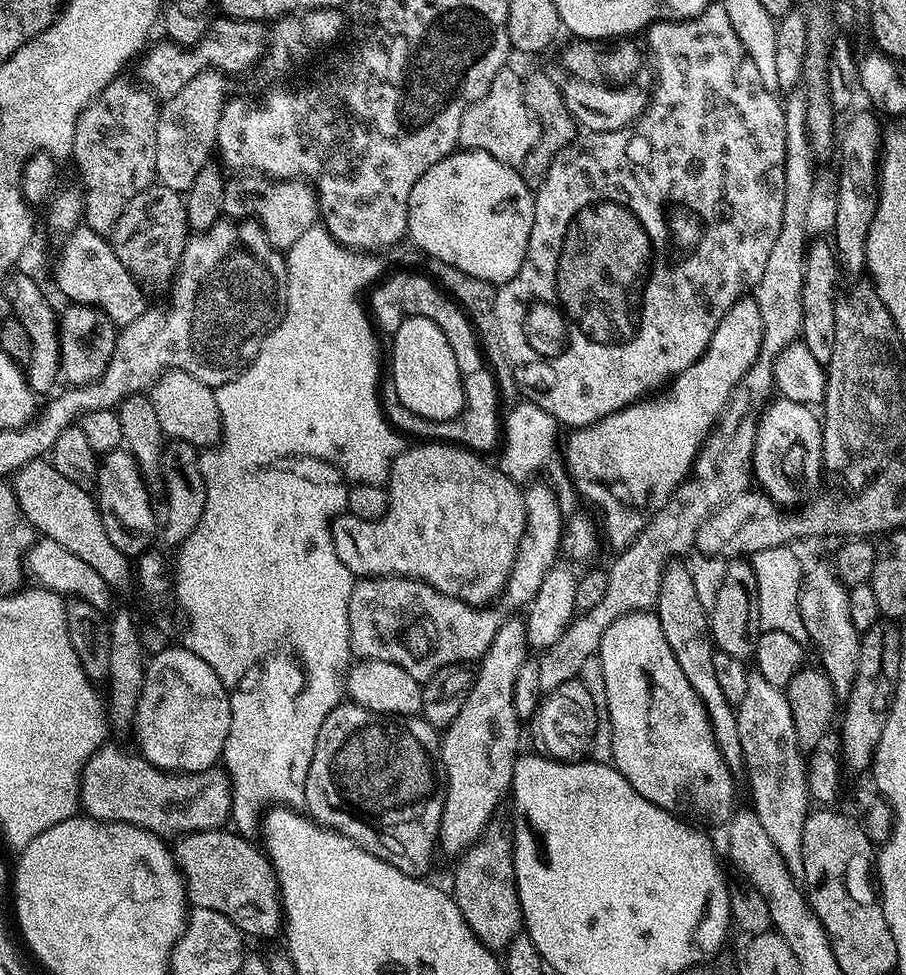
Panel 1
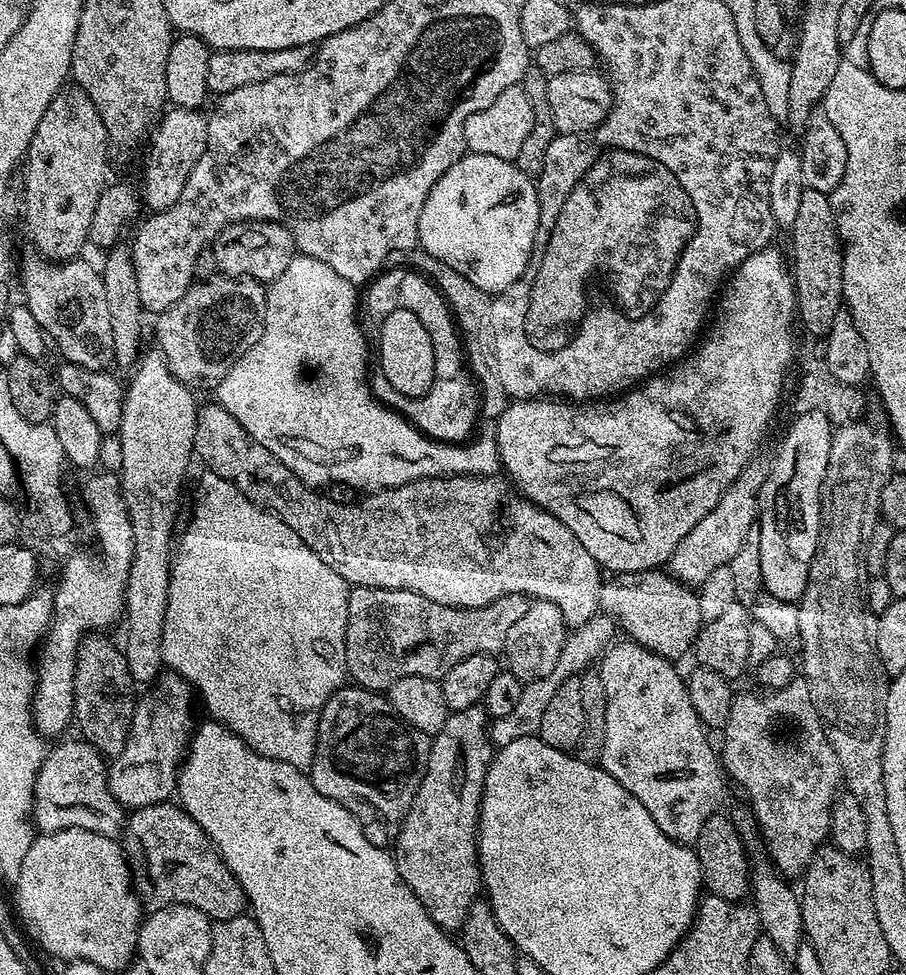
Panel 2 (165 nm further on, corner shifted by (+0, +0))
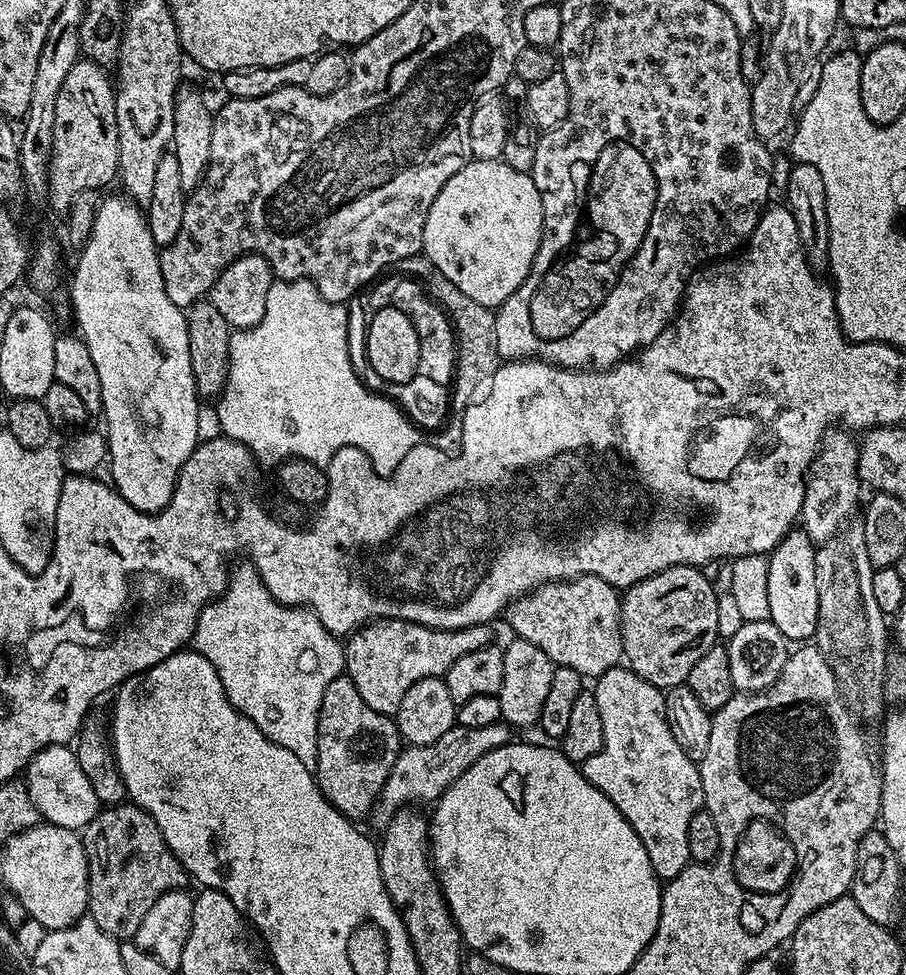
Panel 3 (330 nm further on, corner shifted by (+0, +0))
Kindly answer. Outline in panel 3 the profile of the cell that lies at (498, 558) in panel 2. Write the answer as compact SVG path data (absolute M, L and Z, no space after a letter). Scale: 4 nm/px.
M576 576L573 580L553 580L551 584L542 584L535 588L534 591L528 592L525 596L519 596L512 601L506 609L506 617L508 616L508 624L513 628L515 635L521 640L534 642L534 646L538 646L540 650L546 653L546 658L550 658L553 665L561 668L569 668L574 670L581 678L595 678L602 675L606 670L617 667L621 663L624 655L624 647L622 646L622 634L620 633L620 602L621 597L618 595L617 589L608 584L602 578L597 576Z

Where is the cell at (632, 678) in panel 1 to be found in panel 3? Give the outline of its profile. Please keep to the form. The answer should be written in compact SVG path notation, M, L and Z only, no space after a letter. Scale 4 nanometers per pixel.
M617 666L606 670L602 675L595 677L594 684L596 684L594 685L594 691L598 702L598 714L602 714L604 741L602 742L602 750L598 750L598 754L594 754L594 758L590 758L582 766L583 774L591 784L598 786L598 790L602 790L602 794L606 794L606 798L610 798L610 802L614 802L614 806L618 806L618 810L622 810L622 818L626 818L626 822L630 822L630 826L634 826L634 834L638 834L638 838L642 838L642 846L646 846L646 854L650 854L650 866L655 870L661 881L673 880L678 874L682 874L682 870L692 860L690 838L688 838L690 818L694 818L694 814L698 814L704 808L702 778L700 777L697 761L688 757L686 750L682 750L682 746L676 741L674 734L670 730L666 718L664 692L661 689L655 688L650 682L646 682L637 672L632 671L627 666Z

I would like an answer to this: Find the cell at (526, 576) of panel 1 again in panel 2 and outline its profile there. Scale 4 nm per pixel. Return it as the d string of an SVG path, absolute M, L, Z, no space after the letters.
M353 587L348 594L348 617L346 618L346 662L348 663L347 675L352 676L357 685L367 688L369 692L383 693L391 684L398 682L398 678L406 678L407 676L417 676L418 678L430 678L431 680L443 680L444 675L450 671L458 662L462 662L462 658L470 658L470 654L490 654L496 656L503 653L506 646L506 637L510 634L510 629L514 626L514 622L522 619L522 614L526 614L530 603L527 595L519 592L505 592L497 595L496 599L491 600L484 608L455 608L447 602L438 601L431 595L423 592L411 592L409 588L406 590L394 590L393 588L357 588Z

